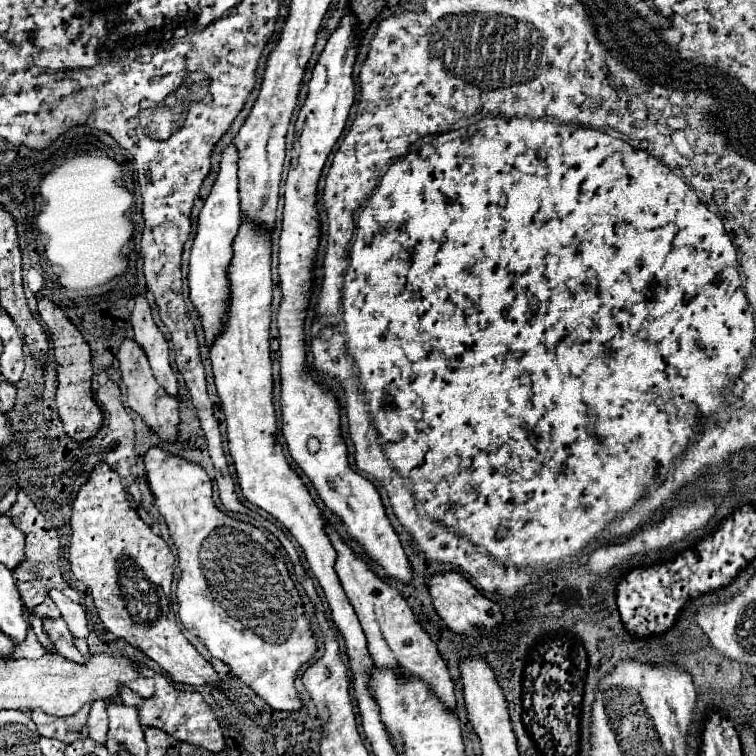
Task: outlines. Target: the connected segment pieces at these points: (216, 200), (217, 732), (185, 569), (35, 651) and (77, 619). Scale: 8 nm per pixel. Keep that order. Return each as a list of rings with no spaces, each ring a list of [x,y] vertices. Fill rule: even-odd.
[[[229,144],[221,152],[219,174],[217,180],[205,198],[205,204],[197,218],[197,232],[191,246],[191,260],[189,260],[189,296],[203,320],[207,346],[211,346],[213,338],[221,332],[221,324],[227,312],[227,266],[231,262],[231,242],[237,236],[241,224],[241,208],[239,208],[239,192],[237,192],[237,148]]]
[[[145,668],[143,674],[155,678],[155,696],[153,696],[153,698],[143,700],[139,694],[133,694],[133,690],[129,690],[129,688],[125,688],[125,690],[119,692],[121,702],[123,702],[125,706],[137,708],[141,726],[159,728],[159,730],[167,732],[169,736],[173,736],[175,740],[189,742],[189,744],[193,744],[193,746],[201,746],[201,748],[205,748],[205,750],[209,750],[209,752],[221,752],[221,750],[223,750],[223,746],[225,746],[223,730],[221,730],[221,726],[219,726],[219,722],[217,722],[217,718],[215,718],[213,708],[201,698],[199,692],[179,690],[179,688],[175,688],[171,682],[167,682],[167,678],[165,678],[163,674],[155,674],[155,676],[153,676],[153,670],[151,670],[151,668]]]
[[[153,446],[145,454],[145,470],[147,482],[155,496],[155,506],[165,518],[173,544],[177,546],[177,562],[181,572],[177,582],[177,602],[183,626],[191,634],[199,636],[211,656],[223,660],[231,672],[251,686],[273,710],[299,710],[301,700],[293,682],[301,664],[313,656],[317,640],[313,638],[309,620],[303,614],[301,596],[289,578],[281,550],[253,524],[235,520],[215,506],[211,496],[211,480],[197,462],[173,456],[163,448]]]
[[[29,628],[29,634],[25,638],[25,642],[21,642],[21,646],[17,646],[15,656],[17,658],[41,658],[45,654],[45,648],[39,644],[33,628]]]
[[[51,590],[49,596],[51,596],[51,600],[57,604],[57,608],[61,610],[61,618],[67,622],[67,626],[69,626],[73,638],[87,640],[87,636],[89,636],[89,626],[87,626],[87,618],[85,618],[83,606],[71,602],[71,600],[65,598],[59,590]]]

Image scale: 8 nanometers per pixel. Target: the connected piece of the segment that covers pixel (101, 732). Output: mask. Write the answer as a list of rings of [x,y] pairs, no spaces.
[[[93,702],[91,712],[87,716],[87,726],[89,726],[89,738],[95,742],[105,744],[107,742],[107,712],[105,712],[105,702]]]

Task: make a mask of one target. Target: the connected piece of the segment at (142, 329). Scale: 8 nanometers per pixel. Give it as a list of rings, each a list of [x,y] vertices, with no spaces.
[[[135,296],[135,308],[131,312],[131,326],[133,326],[133,340],[147,352],[151,362],[151,370],[155,380],[167,394],[177,396],[177,376],[169,364],[169,344],[151,316],[151,306],[145,296]]]

